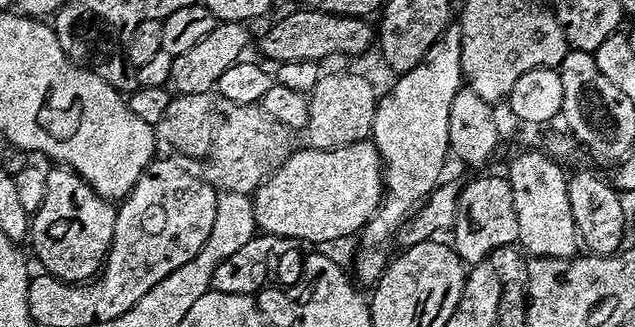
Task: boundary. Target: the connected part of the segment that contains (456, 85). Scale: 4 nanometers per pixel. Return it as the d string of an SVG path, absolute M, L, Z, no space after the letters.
M459 25L447 27L433 41L433 45L425 53L425 57L413 69L402 72L399 79L391 87L391 92L387 96L380 98L375 105L375 116L373 117L373 129L371 139L375 148L379 151L380 160L383 165L383 185L384 192L379 200L379 207L371 216L370 221L361 232L363 238L363 248L359 251L359 256L355 259L356 276L372 275L378 277L382 275L383 268L387 266L388 256L383 256L382 247L387 242L396 238L397 232L419 204L439 186L444 178L443 166L449 160L449 105L453 105L453 97L457 97L459 88L464 86L465 78L462 71L462 29Z

